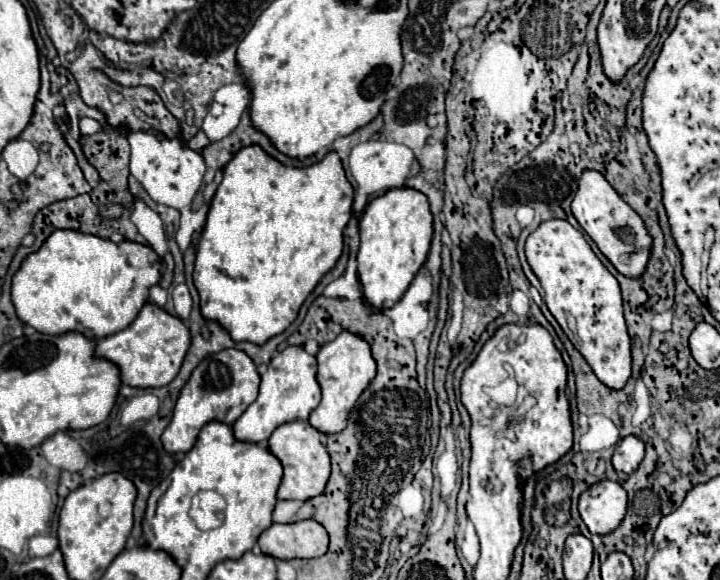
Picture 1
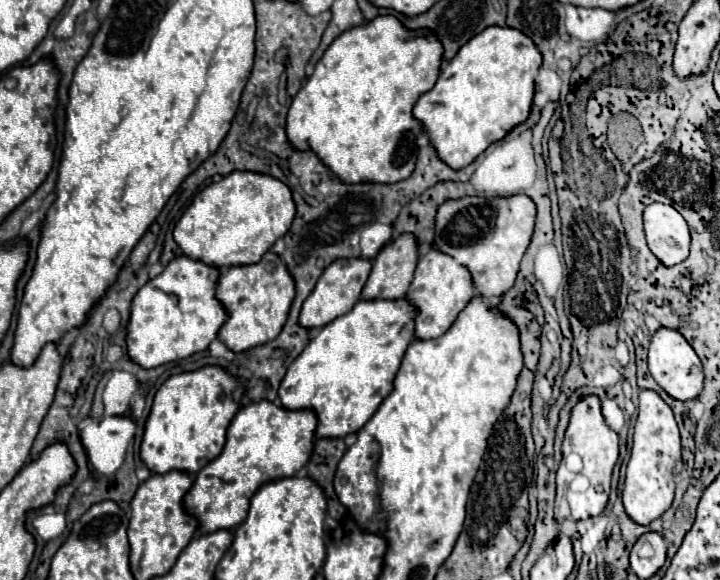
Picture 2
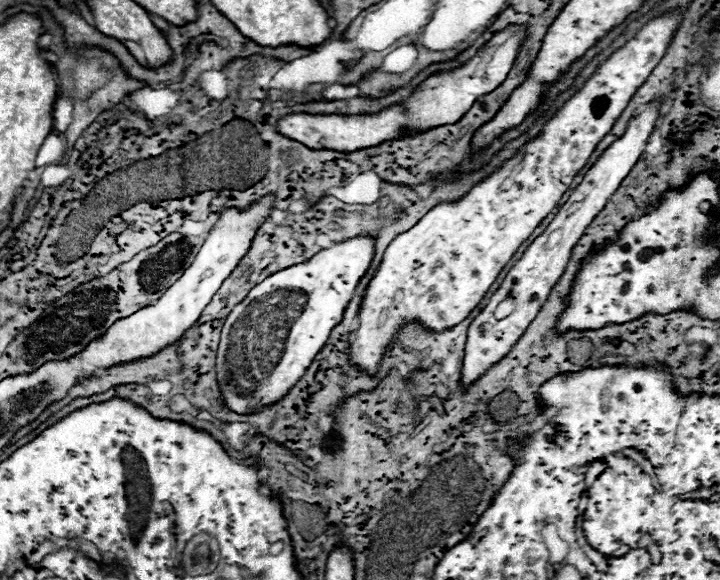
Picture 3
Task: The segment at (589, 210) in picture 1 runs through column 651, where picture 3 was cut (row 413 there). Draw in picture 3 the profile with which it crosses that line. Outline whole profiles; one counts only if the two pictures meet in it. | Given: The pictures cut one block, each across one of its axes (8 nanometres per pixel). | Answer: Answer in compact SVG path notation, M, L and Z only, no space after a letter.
M368 236L332 244L308 262L268 276L264 282L254 286L240 304L236 304L232 314L224 320L216 352L216 380L228 410L236 414L252 414L252 410L262 410L292 390L292 386L304 376L304 370L312 364L312 358L324 348L330 330L342 320L344 308L348 306L360 278L368 270L372 256L374 240Z

